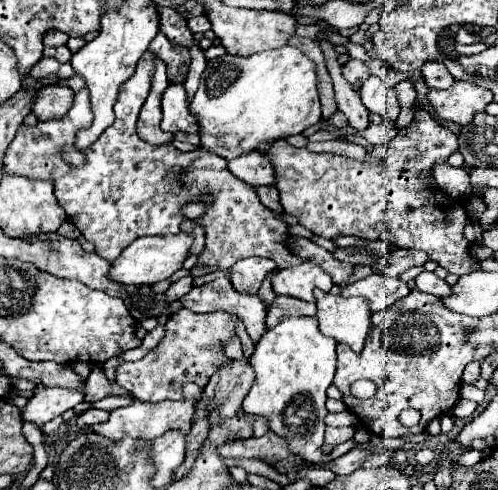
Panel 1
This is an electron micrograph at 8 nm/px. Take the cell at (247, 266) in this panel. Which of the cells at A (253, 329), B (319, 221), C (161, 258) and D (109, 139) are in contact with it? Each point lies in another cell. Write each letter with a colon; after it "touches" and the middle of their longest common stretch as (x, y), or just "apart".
A: touches (239, 291)
B: apart
C: apart
D: touches (256, 256)

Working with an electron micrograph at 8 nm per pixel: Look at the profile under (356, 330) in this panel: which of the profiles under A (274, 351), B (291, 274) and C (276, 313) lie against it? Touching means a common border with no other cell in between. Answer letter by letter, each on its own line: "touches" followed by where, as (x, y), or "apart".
A: touches (321, 331)
B: touches (320, 290)
C: touches (316, 309)

